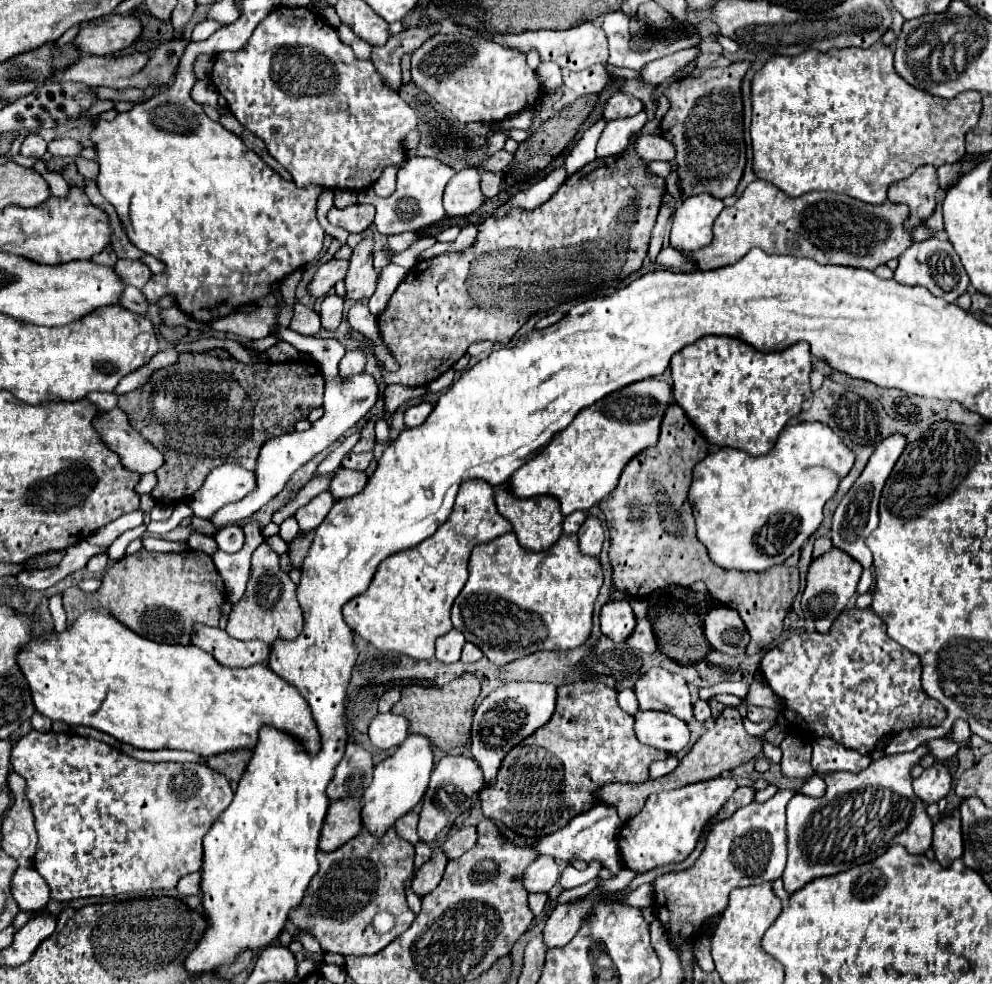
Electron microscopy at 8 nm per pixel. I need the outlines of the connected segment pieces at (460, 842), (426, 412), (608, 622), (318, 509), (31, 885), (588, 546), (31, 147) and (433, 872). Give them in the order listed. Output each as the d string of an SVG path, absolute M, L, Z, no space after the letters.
M475 826L455 827L452 834L448 836L448 840L440 846L440 850L452 860L452 858L460 858L466 850L474 847L478 838L477 828Z
M422 402L422 404L418 404L418 406L408 408L408 410L406 410L406 414L404 414L406 428L418 428L420 424L424 424L424 422L426 422L426 418L430 416L432 408L434 408L434 406L432 406L430 402Z
M622 600L622 602L606 602L602 606L602 612L600 612L600 626L602 626L602 632L616 640L616 642L624 642L632 628L634 628L636 620L634 620L634 614L632 614L632 608L630 608L630 602Z
M326 490L326 492L322 492L322 494L318 494L310 504L302 506L302 508L296 512L296 520L298 520L298 524L300 524L300 534L306 534L308 530L316 528L316 526L326 518L326 514L330 512L334 500L336 500L336 498Z
M20 866L12 876L12 896L22 912L40 912L48 904L50 888L32 866Z
M588 516L586 522L582 524L582 528L578 530L578 546L580 546L580 552L586 554L586 556L600 558L602 542L604 542L604 532L602 532L602 526L600 526L598 518Z
M30 134L20 148L22 156L32 156L32 158L42 158L46 152L46 142L38 134Z
M434 848L434 850L432 850L432 858L430 858L428 862L424 862L424 864L416 870L410 888L412 888L418 896L424 896L424 894L432 892L432 890L438 886L438 882L442 880L442 876L444 876L446 862L448 862L448 858L446 858L438 848Z

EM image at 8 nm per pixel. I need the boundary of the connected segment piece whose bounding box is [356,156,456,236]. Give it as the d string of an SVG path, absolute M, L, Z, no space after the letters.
M412 156L408 160L408 164L398 170L398 182L396 182L396 190L392 196L378 198L372 192L372 188L360 190L360 192L356 192L356 196L358 196L358 202L366 202L376 208L374 224L380 234L392 236L392 234L402 234L402 232L418 232L422 228L428 228L428 226L440 222L446 216L444 208L442 208L442 192L454 174L456 172L452 168L448 168L446 164L442 164L436 158Z

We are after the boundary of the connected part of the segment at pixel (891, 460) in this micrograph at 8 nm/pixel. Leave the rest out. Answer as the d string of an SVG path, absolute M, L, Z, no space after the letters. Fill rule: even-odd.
M892 434L888 436L884 442L880 442L874 450L874 454L870 456L864 472L860 474L860 478L856 480L856 484L848 490L848 494L842 498L842 502L838 504L836 512L834 512L834 520L832 520L832 544L836 548L840 548L842 552L850 554L854 560L858 560L862 564L862 568L870 568L872 566L872 552L866 548L864 540L872 534L872 530L878 526L878 500L880 500L880 492L896 464L896 460L900 458L902 450L906 448L908 438L904 434Z

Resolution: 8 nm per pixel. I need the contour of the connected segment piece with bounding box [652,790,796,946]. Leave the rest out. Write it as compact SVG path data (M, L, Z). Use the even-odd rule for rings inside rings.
M778 790L768 802L764 804L748 804L740 808L732 818L718 822L706 836L706 844L698 860L686 868L686 870L674 870L660 874L654 880L654 892L656 892L656 910L658 910L658 920L668 928L670 940L674 946L684 946L686 940L694 934L694 930L700 928L704 920L710 916L722 914L724 908L728 906L728 894L734 888L750 886L750 884L760 884L760 882L774 882L776 878L782 876L784 872L784 860L788 856L788 836L784 832L784 808L788 800L794 796L794 790Z

